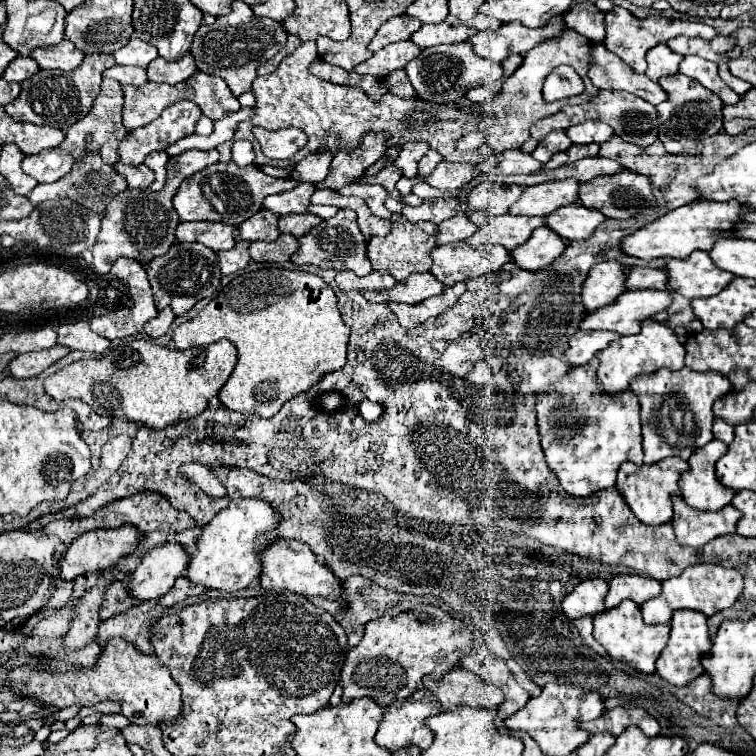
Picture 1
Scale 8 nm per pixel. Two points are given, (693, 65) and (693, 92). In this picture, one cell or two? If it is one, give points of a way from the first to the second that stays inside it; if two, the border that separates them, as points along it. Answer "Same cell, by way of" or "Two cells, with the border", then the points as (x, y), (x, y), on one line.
Two cells, with the border (678, 73), (697, 80), (702, 86), (708, 88), (710, 92), (714, 92), (716, 96), (720, 97), (723, 105)

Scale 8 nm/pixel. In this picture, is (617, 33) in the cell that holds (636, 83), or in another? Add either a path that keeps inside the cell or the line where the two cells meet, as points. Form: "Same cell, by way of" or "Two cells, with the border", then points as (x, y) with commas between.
Two cells, with the border (602, 43), (610, 52), (618, 55), (626, 62), (634, 72), (638, 74), (646, 73)

